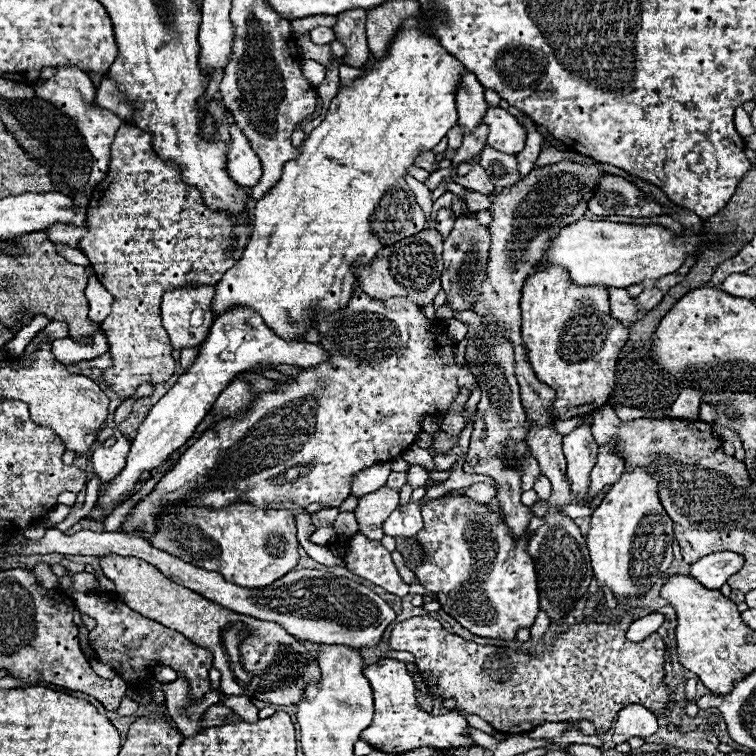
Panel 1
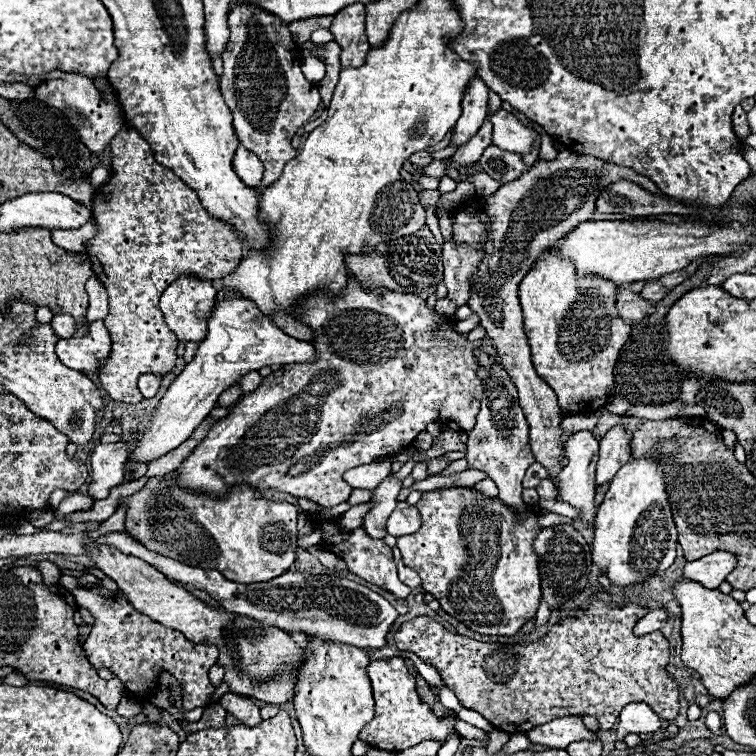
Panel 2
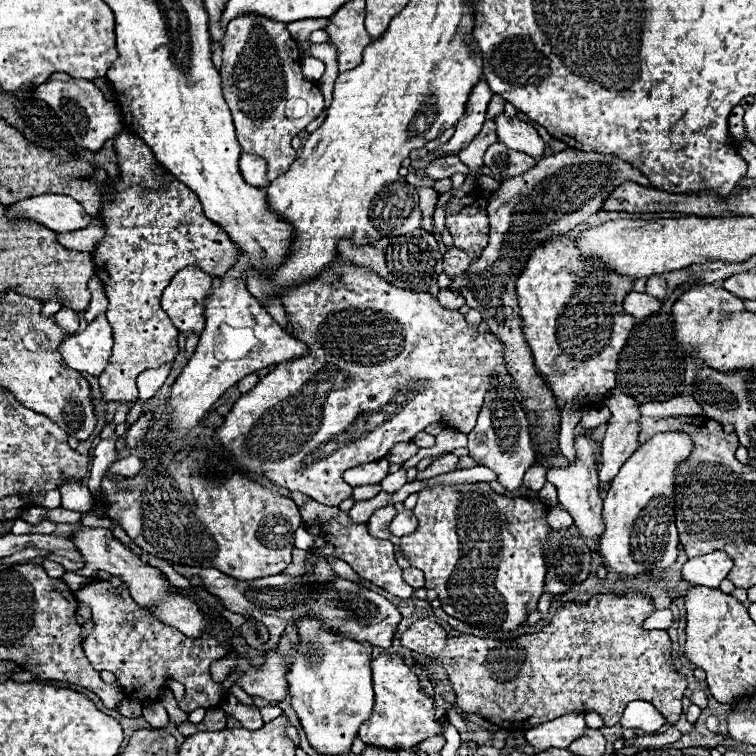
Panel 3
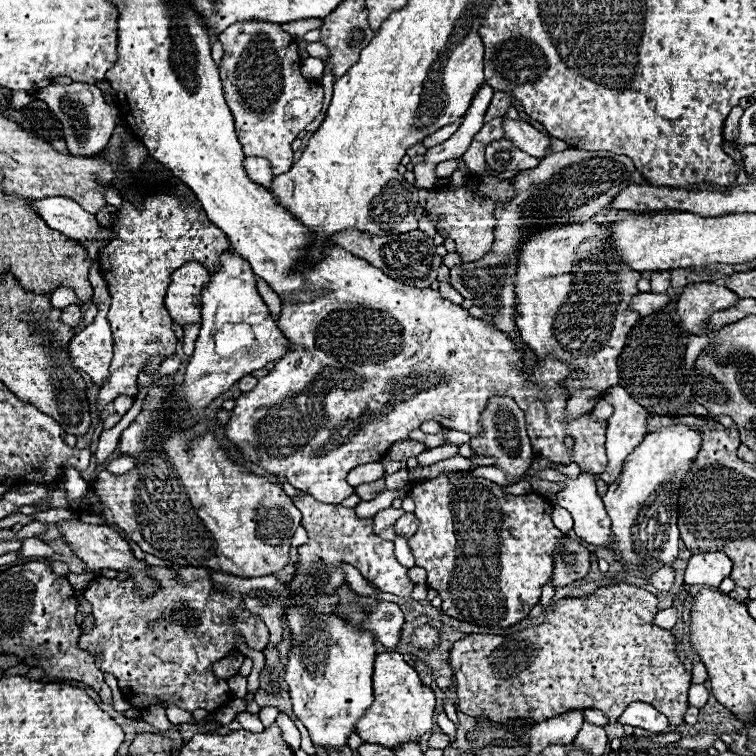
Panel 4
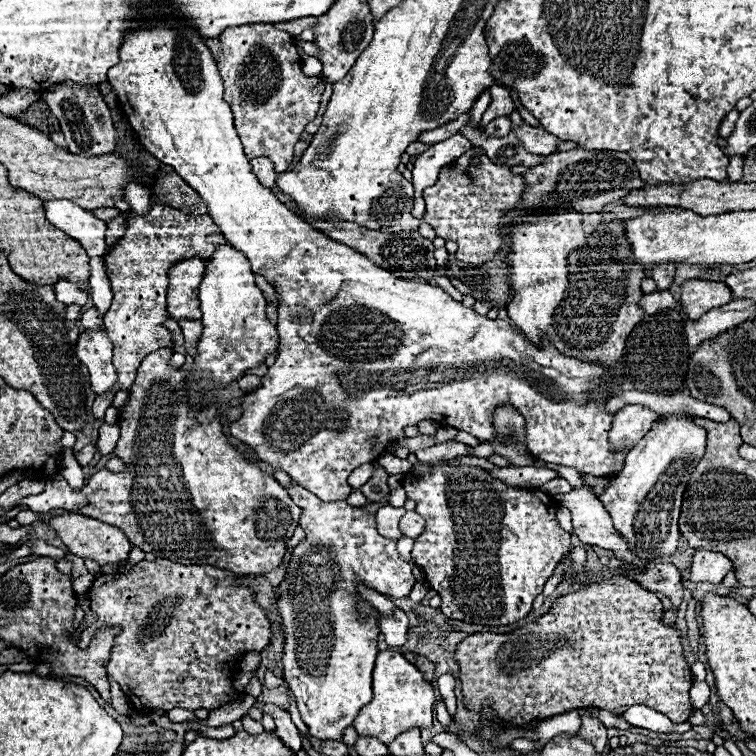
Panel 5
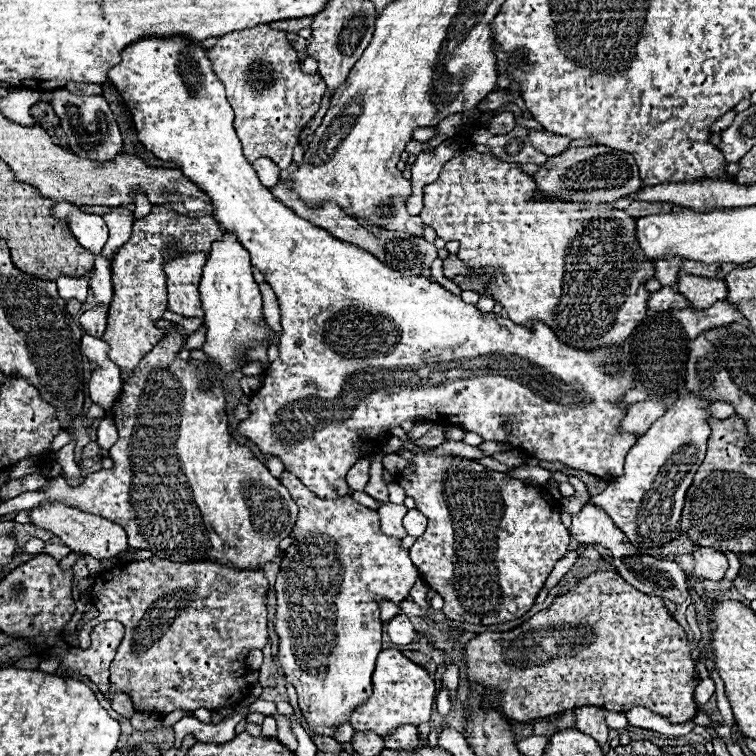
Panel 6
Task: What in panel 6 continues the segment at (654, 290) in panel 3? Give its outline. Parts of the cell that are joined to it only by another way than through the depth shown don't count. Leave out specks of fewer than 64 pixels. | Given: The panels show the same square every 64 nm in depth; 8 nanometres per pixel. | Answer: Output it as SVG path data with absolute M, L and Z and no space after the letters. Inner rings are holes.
M664 256L656 262L656 280L660 280L662 286L672 286L678 280L678 272L682 266L680 256Z

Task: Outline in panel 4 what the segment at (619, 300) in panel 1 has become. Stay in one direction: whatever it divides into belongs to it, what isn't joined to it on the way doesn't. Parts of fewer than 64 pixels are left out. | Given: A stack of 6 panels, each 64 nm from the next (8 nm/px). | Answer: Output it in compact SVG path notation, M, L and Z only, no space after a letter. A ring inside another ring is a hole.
M640 292L632 300L632 308L640 316L650 316L650 314L666 308L668 304L670 304L670 296L668 294L654 294L654 292Z

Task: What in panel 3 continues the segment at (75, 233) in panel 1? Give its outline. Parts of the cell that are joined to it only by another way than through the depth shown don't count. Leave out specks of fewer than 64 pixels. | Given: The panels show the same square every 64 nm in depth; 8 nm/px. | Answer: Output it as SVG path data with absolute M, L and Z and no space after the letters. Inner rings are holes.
M94 218L94 224L90 224L90 228L78 230L78 232L70 232L70 234L58 234L60 244L64 244L66 248L74 248L80 252L94 252L96 244L106 236L104 224Z

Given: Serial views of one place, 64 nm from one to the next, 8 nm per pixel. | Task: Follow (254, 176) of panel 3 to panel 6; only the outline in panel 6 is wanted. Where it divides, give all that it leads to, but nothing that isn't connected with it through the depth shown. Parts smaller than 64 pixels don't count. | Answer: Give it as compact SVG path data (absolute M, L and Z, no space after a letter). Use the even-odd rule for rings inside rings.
M258 158L254 164L254 170L258 172L258 178L264 186L274 186L280 182L280 168L270 158Z

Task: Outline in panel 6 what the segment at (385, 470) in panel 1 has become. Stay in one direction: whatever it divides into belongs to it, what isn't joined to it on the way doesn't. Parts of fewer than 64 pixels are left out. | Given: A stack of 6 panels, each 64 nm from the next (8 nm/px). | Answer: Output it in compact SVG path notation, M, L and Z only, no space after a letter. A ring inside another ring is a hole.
M360 458L350 470L348 470L348 474L346 474L346 482L348 482L348 486L352 488L352 490L358 490L358 492L362 492L364 488L366 488L366 484L368 484L368 470L370 470L370 460L368 458Z

